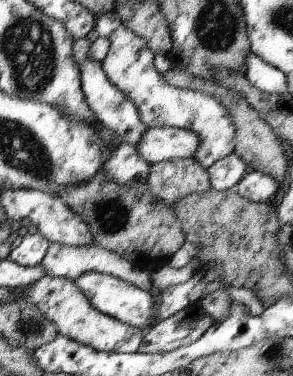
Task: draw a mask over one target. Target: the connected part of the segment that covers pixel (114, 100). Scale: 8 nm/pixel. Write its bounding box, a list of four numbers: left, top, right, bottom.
[73,37,145,147]

